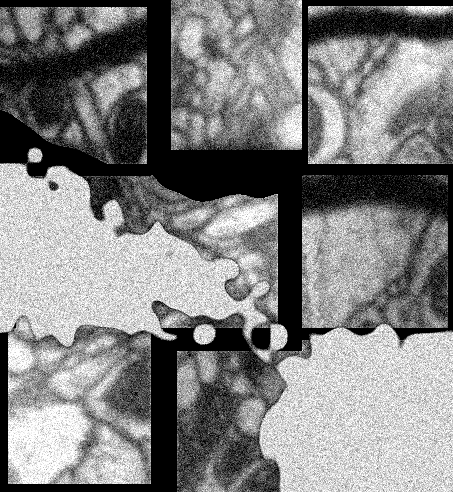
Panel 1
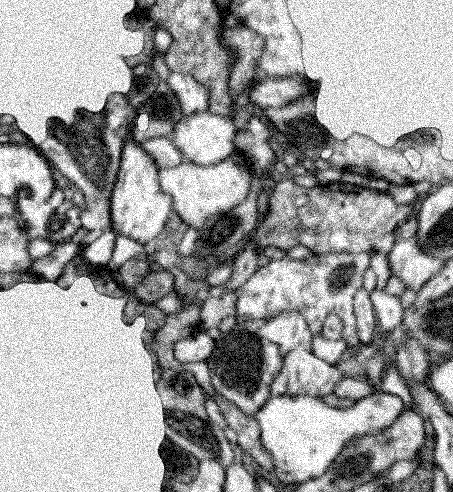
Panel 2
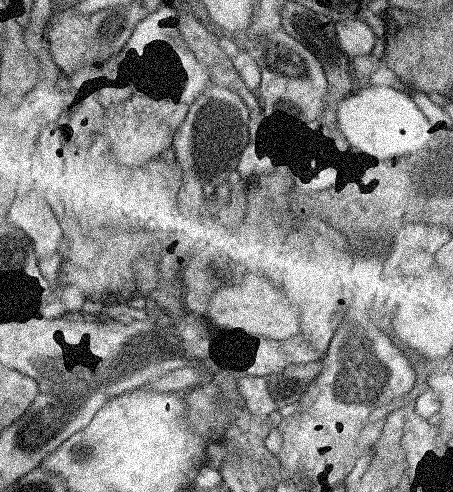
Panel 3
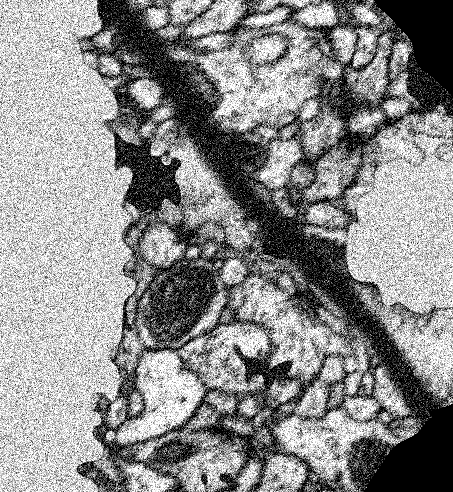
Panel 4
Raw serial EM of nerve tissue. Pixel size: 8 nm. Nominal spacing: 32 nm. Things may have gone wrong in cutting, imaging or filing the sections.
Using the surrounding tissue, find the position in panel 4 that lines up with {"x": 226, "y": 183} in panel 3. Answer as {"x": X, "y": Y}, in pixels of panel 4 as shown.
{"x": 199, "y": 256}

